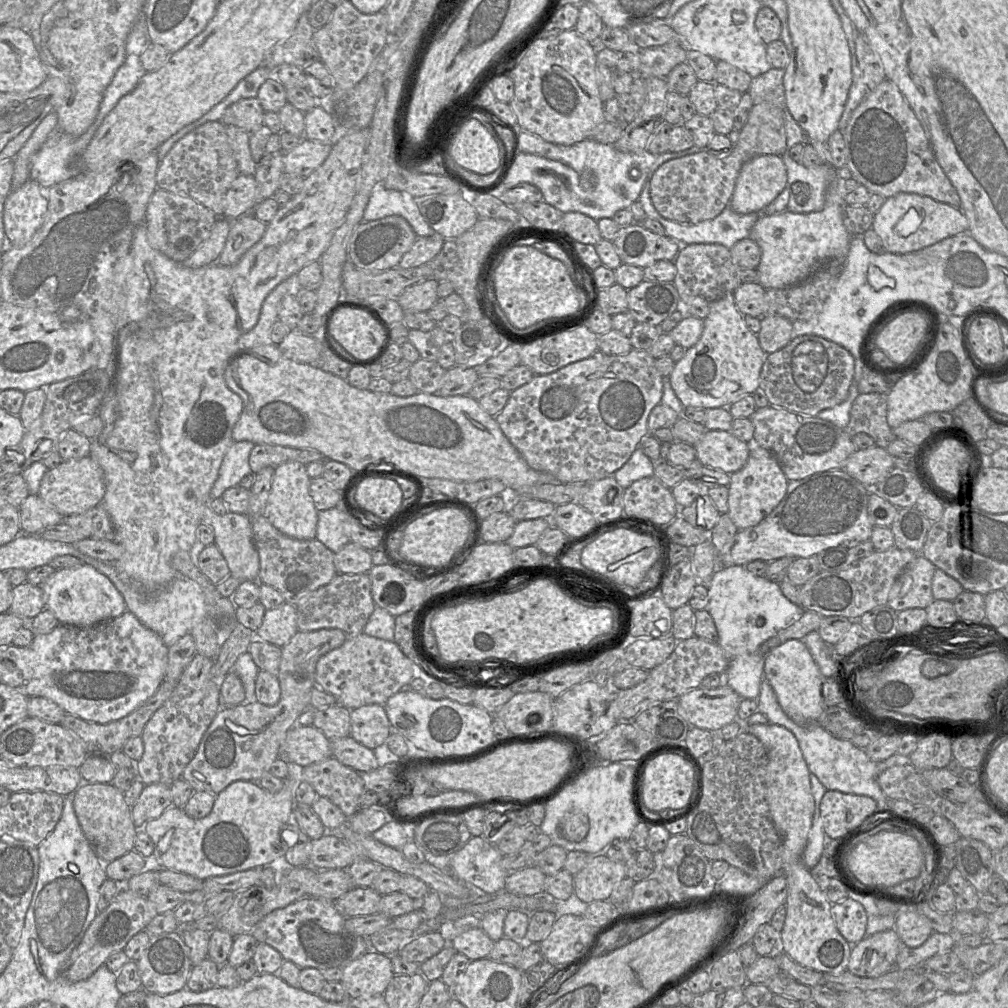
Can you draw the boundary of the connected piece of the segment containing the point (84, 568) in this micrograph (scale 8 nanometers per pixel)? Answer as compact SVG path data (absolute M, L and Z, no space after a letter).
M81 563L72 568L56 570L42 585L46 608L60 624L87 627L115 618L127 608L123 596L111 580L94 567Z

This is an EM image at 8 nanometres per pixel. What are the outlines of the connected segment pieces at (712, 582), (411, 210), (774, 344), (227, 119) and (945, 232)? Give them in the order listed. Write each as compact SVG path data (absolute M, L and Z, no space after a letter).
M742 565L720 566L708 581L707 588L708 604L706 610L715 623L717 642L729 661L726 670L726 684L741 698L757 699L764 678L764 658L766 655L762 653L761 646L780 630L797 620L803 614L804 609L784 596L779 583L766 577L755 576Z
M378 184L370 196L363 220L378 220L392 215L405 218L417 237L431 236L435 233L420 212L419 200L406 192L391 190L384 184Z
M763 316L757 334L761 348L766 354L776 352L792 340L792 321L782 316Z
M256 97L247 98L230 105L224 112L222 122L250 134L264 125L264 114L265 111Z
M915 193L886 198L874 214L871 227L880 237L885 252L907 254L933 245L947 237L968 232L968 220L960 208Z

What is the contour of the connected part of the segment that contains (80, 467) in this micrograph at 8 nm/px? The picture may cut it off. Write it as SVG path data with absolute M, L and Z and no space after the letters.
M89 455L76 460L63 461L57 467L48 469L42 478L38 495L66 517L84 513L101 505L105 492L106 483L103 470Z

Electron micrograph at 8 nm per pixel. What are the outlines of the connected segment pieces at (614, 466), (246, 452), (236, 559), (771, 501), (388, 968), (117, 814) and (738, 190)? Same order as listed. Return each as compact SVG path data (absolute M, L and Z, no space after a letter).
M632 349L623 355L607 355L598 350L589 358L571 363L551 374L535 375L530 382L510 392L507 404L495 418L505 436L533 470L552 474L561 483L593 482L606 476L613 476L650 434L648 418L652 409L661 403L663 386L664 378L656 367L656 359L649 351Z
M234 441L226 452L211 492L211 499L221 498L225 490L235 487L243 477L252 473L249 456L254 447L250 441Z
M206 506L202 524L213 528L214 544L225 558L230 574L240 580L257 581L259 555L247 514L228 512L218 515Z
M750 443L750 455L746 465L730 475L727 514L738 528L747 529L759 524L783 500L789 480L776 457L768 450Z
M369 949L343 966L341 983L349 997L370 997L384 994L393 976L391 955Z
M82 781L74 792L73 806L85 837L102 862L111 862L134 850L137 828L131 817L131 807L112 783Z
M759 155L746 162L738 175L729 205L740 214L768 206L785 188L787 169L780 155Z

